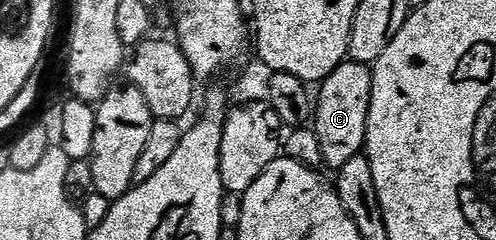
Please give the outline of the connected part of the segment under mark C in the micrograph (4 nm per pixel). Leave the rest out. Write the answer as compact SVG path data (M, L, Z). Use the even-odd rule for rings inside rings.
M350 59L338 65L318 86L313 128L321 143L323 165L337 171L349 163L349 159L360 156L367 144L367 120L369 103L373 95L373 79L368 66Z

